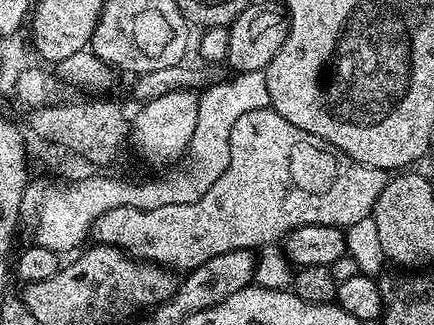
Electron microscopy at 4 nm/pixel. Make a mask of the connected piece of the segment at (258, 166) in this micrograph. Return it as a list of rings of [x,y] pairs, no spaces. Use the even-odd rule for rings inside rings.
[[[259,107],[235,119],[235,127],[231,127],[227,171],[211,183],[203,199],[186,205],[154,209],[135,209],[130,205],[117,207],[115,211],[107,211],[107,215],[95,219],[91,237],[94,242],[122,249],[138,261],[164,265],[170,271],[188,271],[226,251],[260,250],[262,245],[280,242],[290,231],[304,225],[348,227],[358,223],[372,214],[386,180],[386,170],[372,169],[351,159],[334,145],[295,127],[295,123],[287,123],[287,119],[283,119],[283,115],[276,113],[272,107]]]

